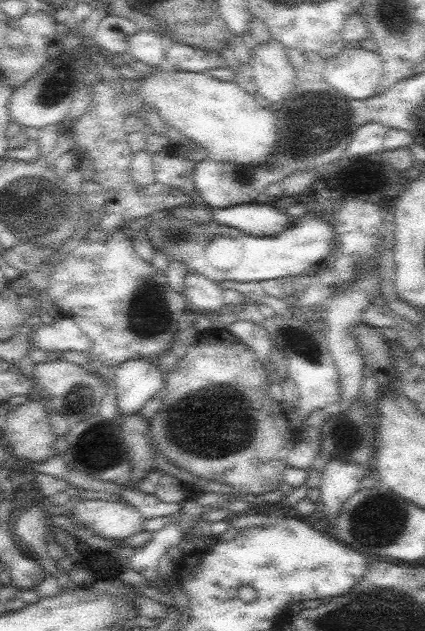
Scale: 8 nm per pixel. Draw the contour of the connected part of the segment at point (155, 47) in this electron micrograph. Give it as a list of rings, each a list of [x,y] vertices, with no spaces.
[[[151,30],[138,31],[129,44],[129,52],[136,61],[144,62],[154,67],[160,67],[166,60],[168,49],[162,42],[162,37]]]

